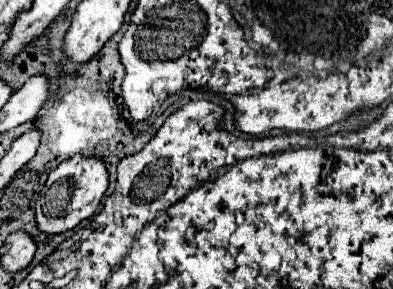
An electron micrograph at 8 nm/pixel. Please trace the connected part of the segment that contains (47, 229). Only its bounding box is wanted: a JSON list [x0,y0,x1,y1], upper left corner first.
[36,155,108,235]

